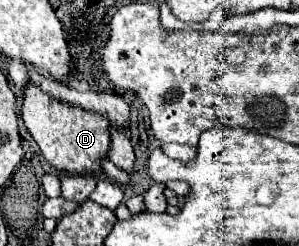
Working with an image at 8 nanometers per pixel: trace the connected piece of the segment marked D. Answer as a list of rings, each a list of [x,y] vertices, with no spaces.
[[[28,83],[28,87],[24,89],[22,119],[26,129],[38,143],[44,159],[58,171],[68,175],[90,175],[102,171],[102,161],[106,159],[112,141],[110,123],[106,117],[56,101],[50,95],[42,93],[36,85]]]

